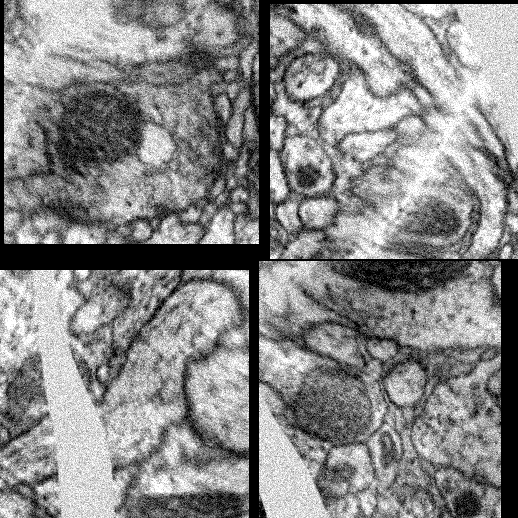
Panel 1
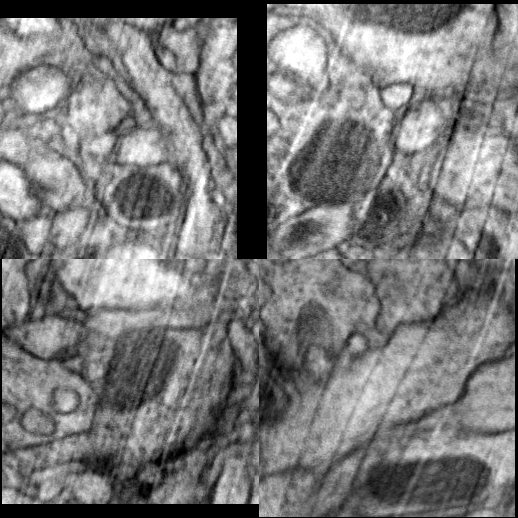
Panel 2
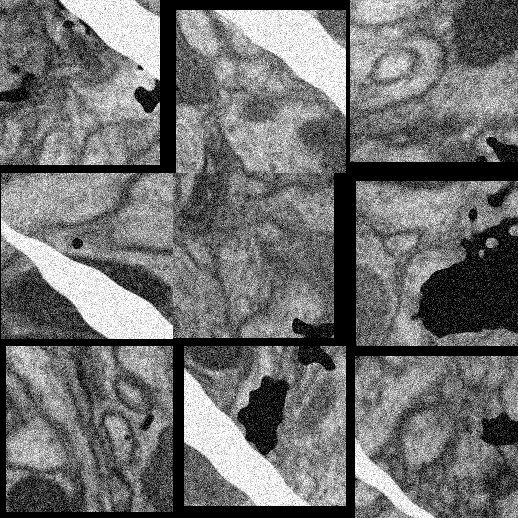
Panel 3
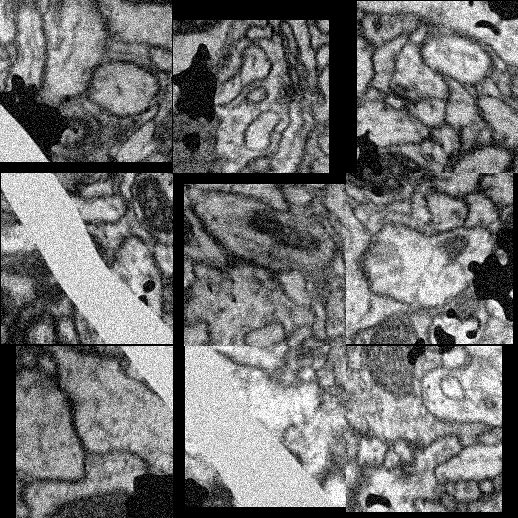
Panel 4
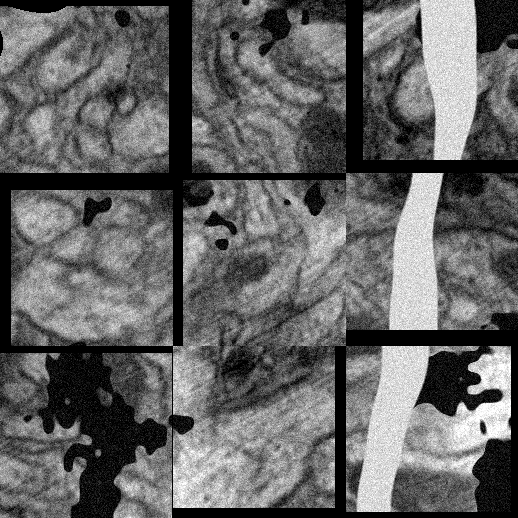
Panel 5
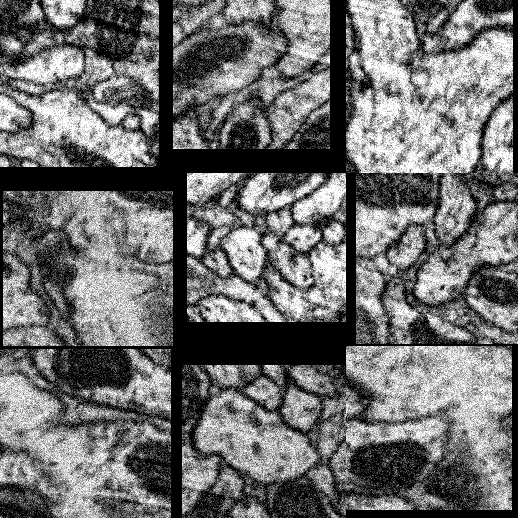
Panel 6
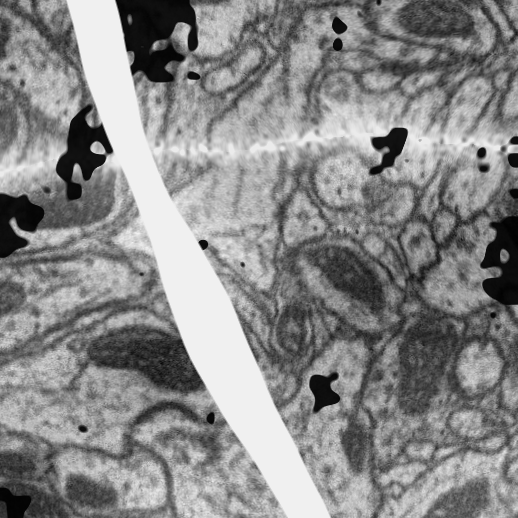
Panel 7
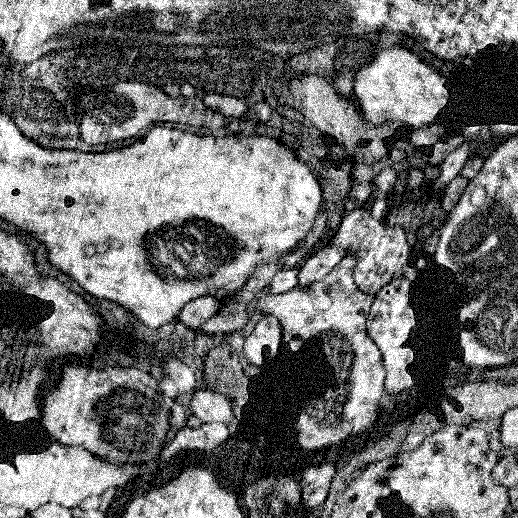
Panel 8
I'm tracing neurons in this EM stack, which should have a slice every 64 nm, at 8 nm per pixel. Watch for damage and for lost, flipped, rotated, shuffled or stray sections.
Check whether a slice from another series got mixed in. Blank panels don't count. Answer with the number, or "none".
8

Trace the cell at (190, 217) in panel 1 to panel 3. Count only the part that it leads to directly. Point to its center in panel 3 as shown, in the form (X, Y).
(12, 134)

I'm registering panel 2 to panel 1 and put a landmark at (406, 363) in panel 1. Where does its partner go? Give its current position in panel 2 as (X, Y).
(419, 108)

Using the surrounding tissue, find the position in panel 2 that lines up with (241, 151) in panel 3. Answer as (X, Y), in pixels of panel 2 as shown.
(75, 288)

